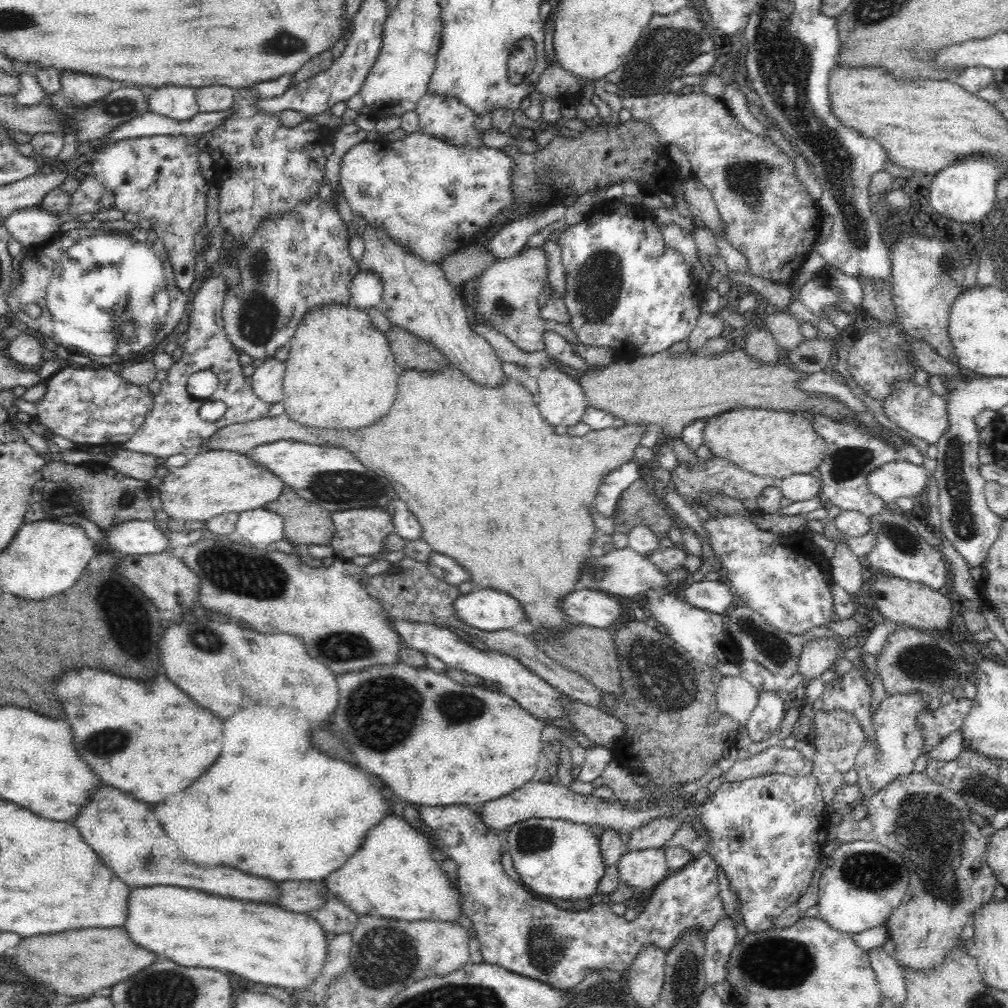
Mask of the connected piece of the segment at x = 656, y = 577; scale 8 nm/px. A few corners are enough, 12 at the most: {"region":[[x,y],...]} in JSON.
{"region":[[629,547],[591,556],[580,588],[626,597],[672,588]]}

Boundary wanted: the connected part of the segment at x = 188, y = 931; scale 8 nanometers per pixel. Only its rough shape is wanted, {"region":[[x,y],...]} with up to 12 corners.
{"region":[[134,889],[132,942],[291,992],[329,940],[309,914]]}

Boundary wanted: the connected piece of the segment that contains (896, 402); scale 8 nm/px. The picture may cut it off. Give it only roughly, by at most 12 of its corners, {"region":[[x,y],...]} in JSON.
{"region":[[896,378],[880,401],[908,434],[936,445],[946,401]]}

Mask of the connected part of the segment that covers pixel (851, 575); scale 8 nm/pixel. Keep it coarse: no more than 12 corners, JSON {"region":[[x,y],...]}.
{"region":[[844,539],[828,560],[831,578],[849,595],[862,586],[861,559]]}

